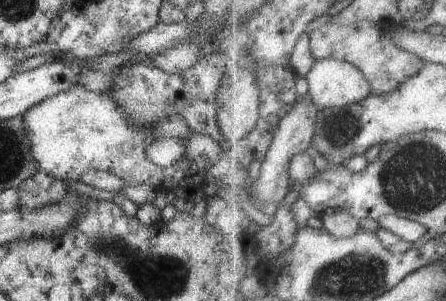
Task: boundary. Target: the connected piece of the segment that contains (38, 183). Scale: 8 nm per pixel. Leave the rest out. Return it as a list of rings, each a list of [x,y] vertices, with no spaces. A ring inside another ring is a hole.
[[[38,171],[34,176],[27,178],[17,188],[20,200],[18,205],[22,206],[24,210],[38,209],[40,206],[48,206],[50,202],[60,202],[62,198],[66,198],[68,192],[75,191],[70,189],[67,181],[54,178],[49,174]]]

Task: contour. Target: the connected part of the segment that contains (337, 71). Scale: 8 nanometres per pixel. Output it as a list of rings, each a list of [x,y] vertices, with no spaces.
[[[318,59],[307,78],[311,86],[310,95],[321,111],[354,106],[358,102],[368,100],[375,93],[368,76],[355,63],[348,60]]]

